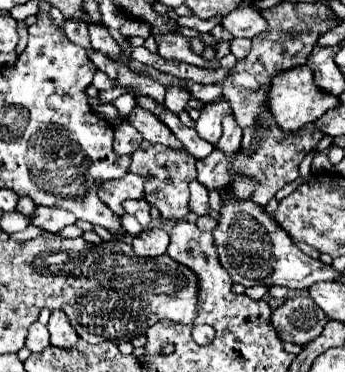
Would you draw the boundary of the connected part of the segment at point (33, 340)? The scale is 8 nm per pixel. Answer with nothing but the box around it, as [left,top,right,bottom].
[26,322,50,352]

